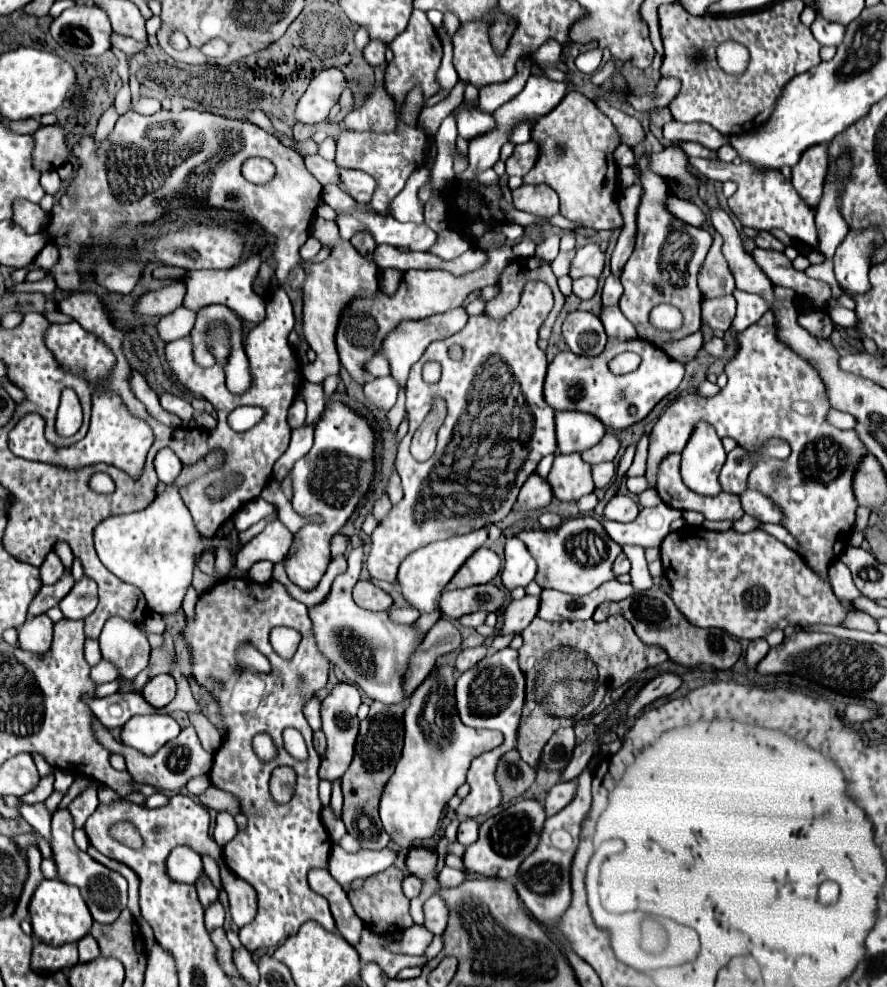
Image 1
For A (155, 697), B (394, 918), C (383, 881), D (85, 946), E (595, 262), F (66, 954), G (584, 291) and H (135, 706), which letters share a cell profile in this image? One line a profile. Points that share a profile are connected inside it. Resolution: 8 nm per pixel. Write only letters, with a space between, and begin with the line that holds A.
A
B C
D
E
F
G
H

